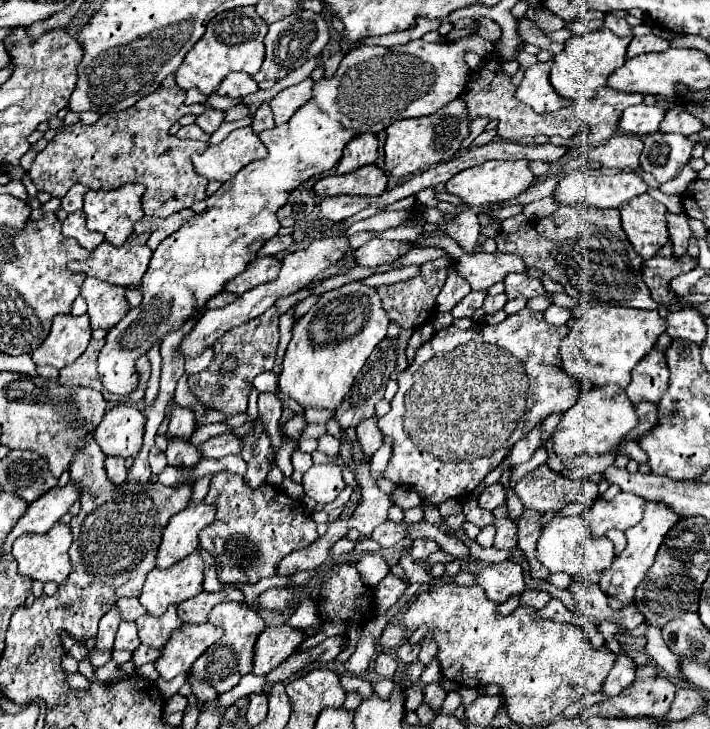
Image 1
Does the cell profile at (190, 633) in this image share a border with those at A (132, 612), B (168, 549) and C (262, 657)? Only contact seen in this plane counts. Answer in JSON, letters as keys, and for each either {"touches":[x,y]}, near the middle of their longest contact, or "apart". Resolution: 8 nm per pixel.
{"A":"apart","B":"apart","C":"apart"}

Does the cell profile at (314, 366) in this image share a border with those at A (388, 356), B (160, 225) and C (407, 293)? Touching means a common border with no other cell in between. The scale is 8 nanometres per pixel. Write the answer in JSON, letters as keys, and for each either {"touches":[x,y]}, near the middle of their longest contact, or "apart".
{"A":{"touches":[358,373]},"B":"apart","C":{"touches":[381,305]}}

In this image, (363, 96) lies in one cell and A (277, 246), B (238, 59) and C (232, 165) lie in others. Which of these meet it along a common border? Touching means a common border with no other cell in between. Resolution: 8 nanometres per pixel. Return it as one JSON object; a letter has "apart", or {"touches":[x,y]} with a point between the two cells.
{"A":{"touches":[264,243]},"B":"apart","C":{"touches":[253,160]}}

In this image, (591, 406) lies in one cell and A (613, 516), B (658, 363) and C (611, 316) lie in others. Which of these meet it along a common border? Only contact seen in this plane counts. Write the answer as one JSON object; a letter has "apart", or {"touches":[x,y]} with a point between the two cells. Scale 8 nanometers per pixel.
{"A":"apart","B":{"touches":[628,397]},"C":{"touches":[608,385]}}

